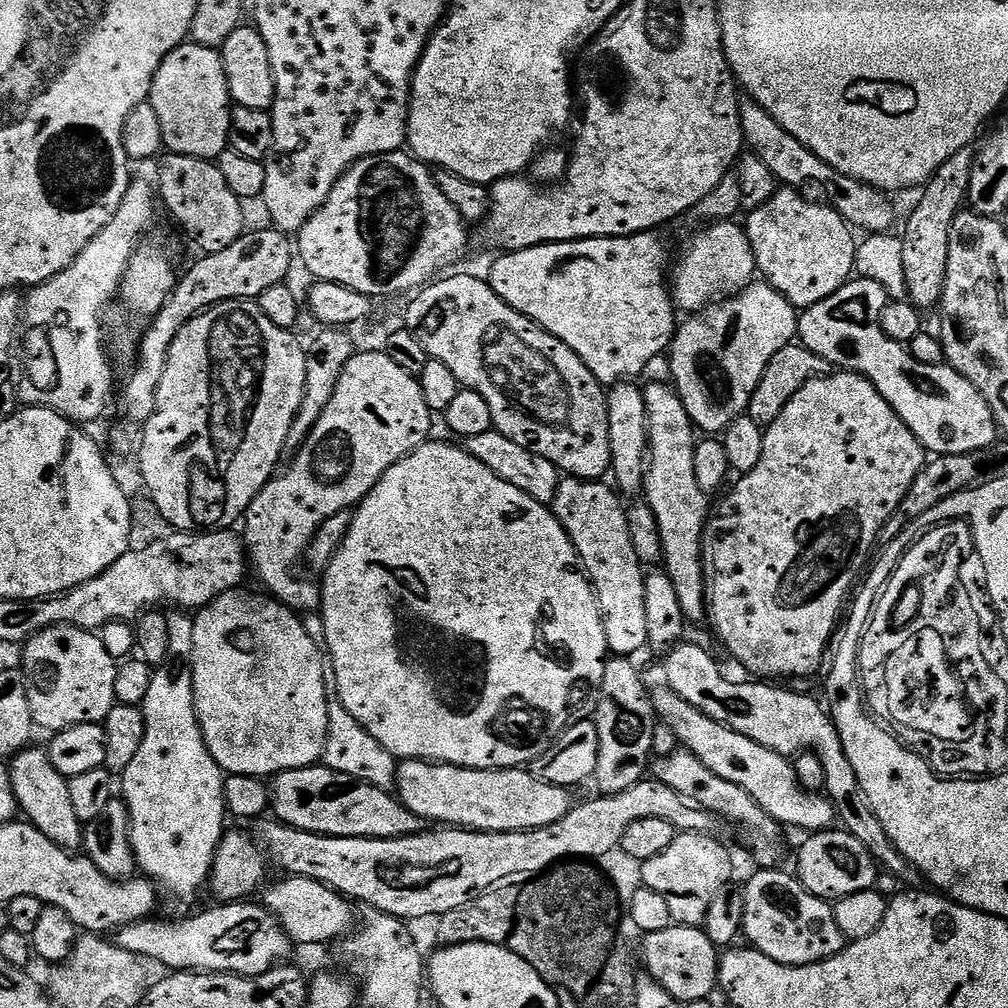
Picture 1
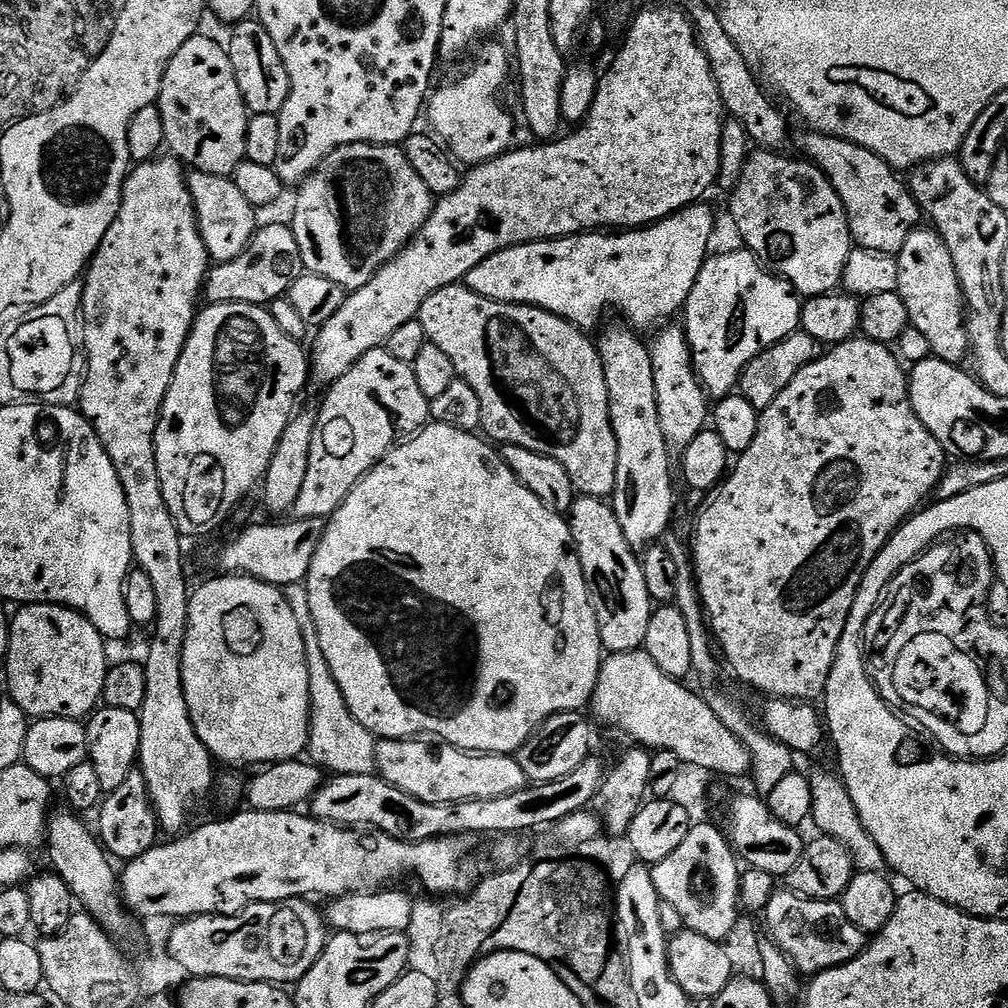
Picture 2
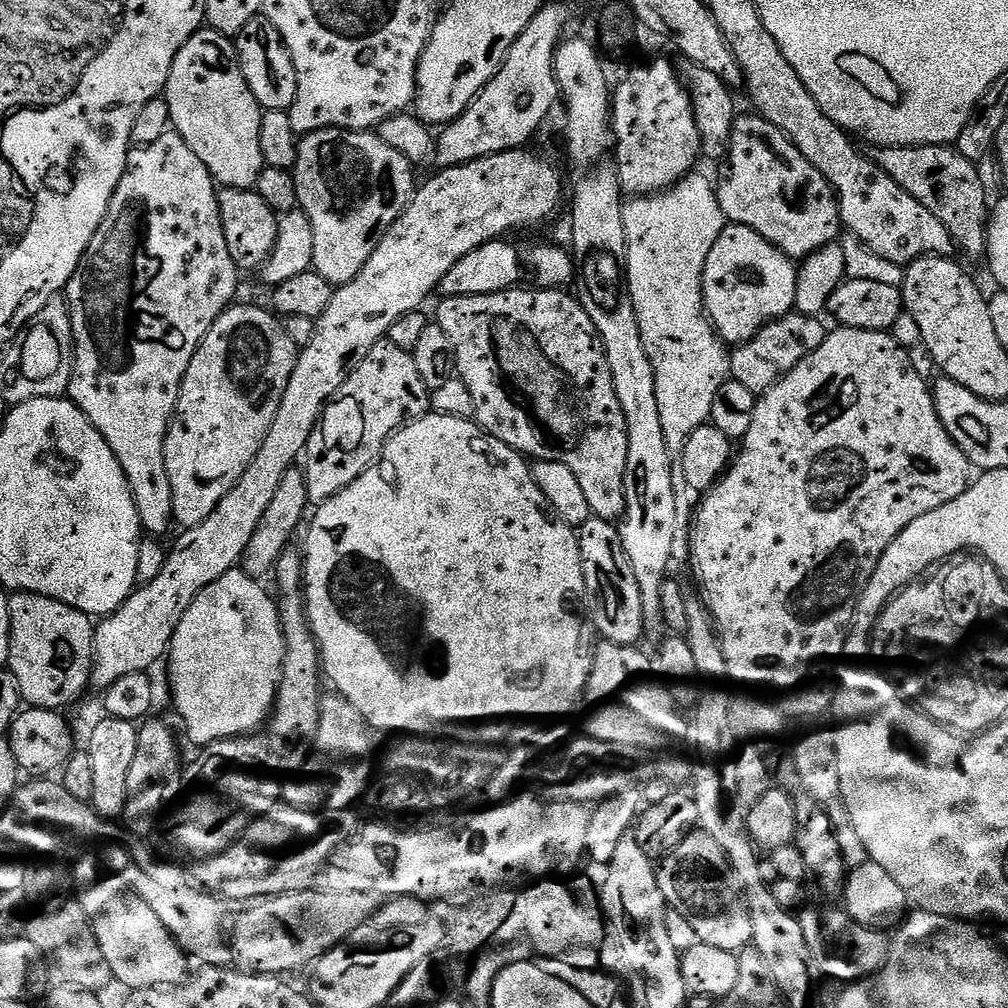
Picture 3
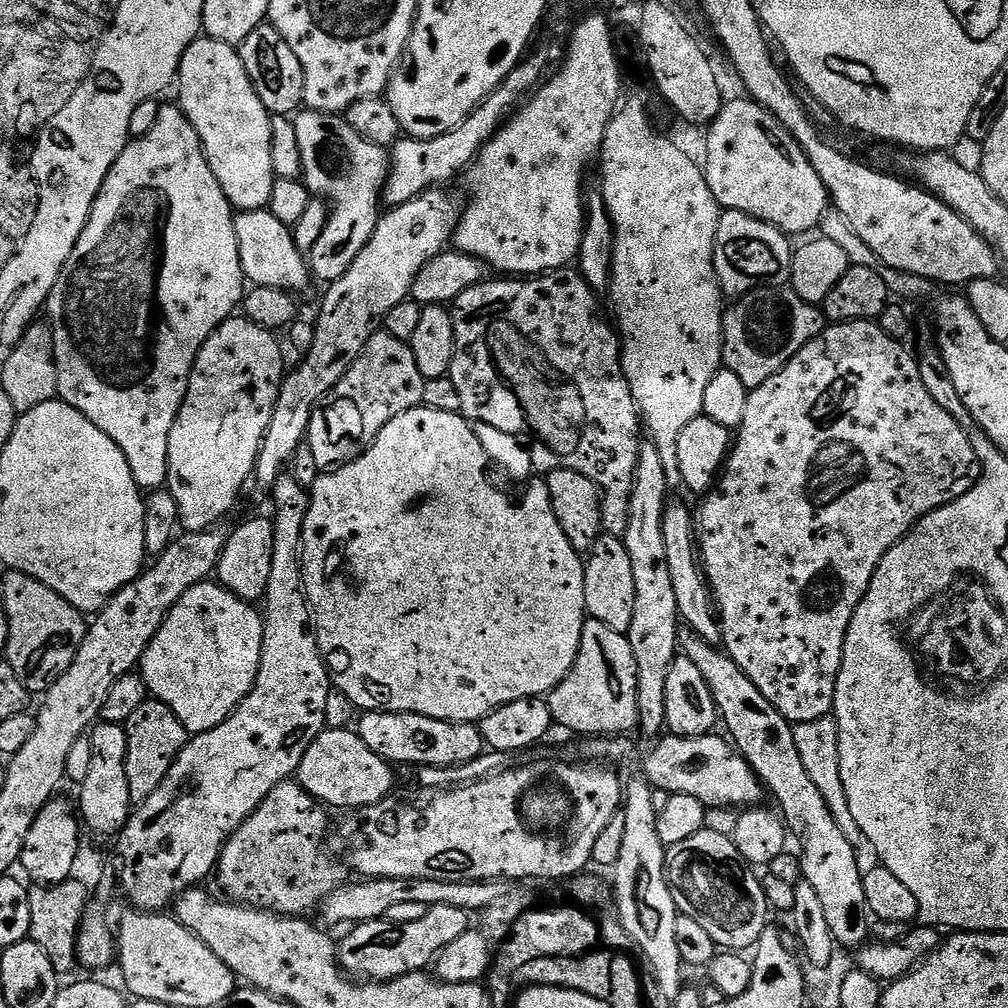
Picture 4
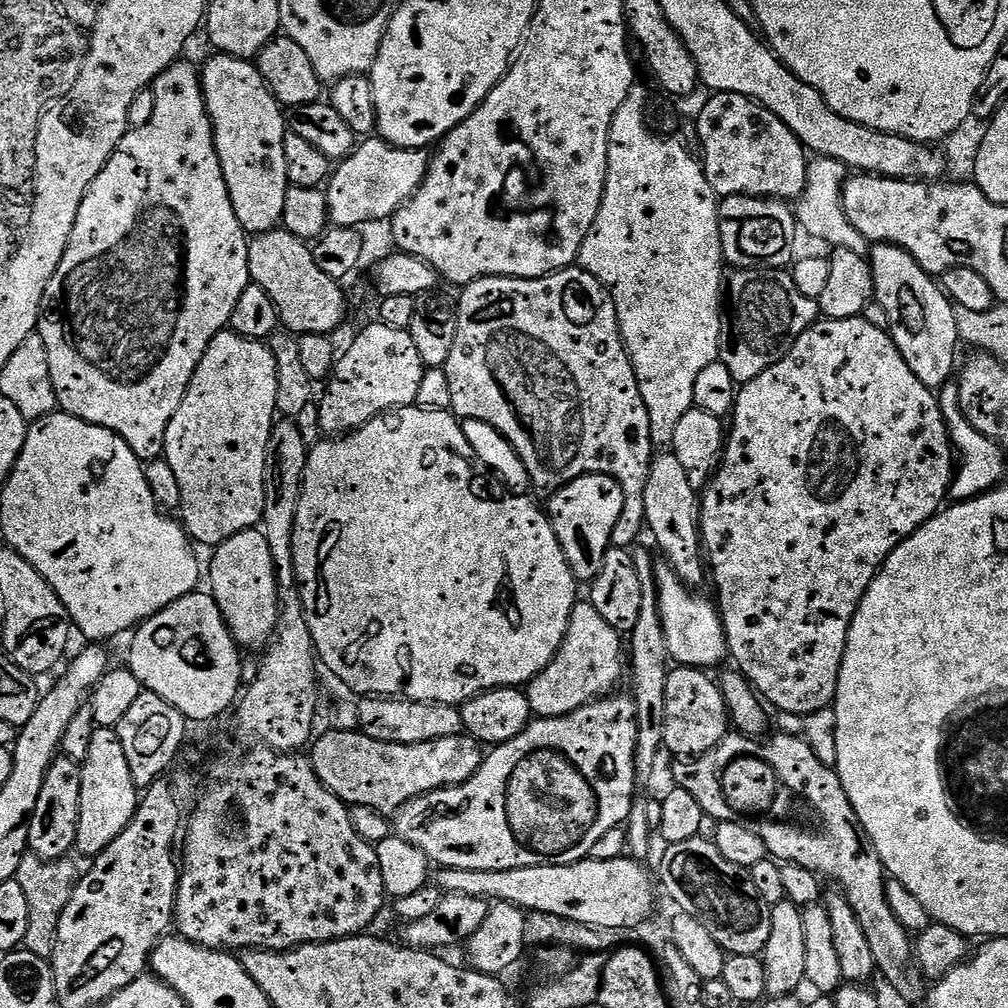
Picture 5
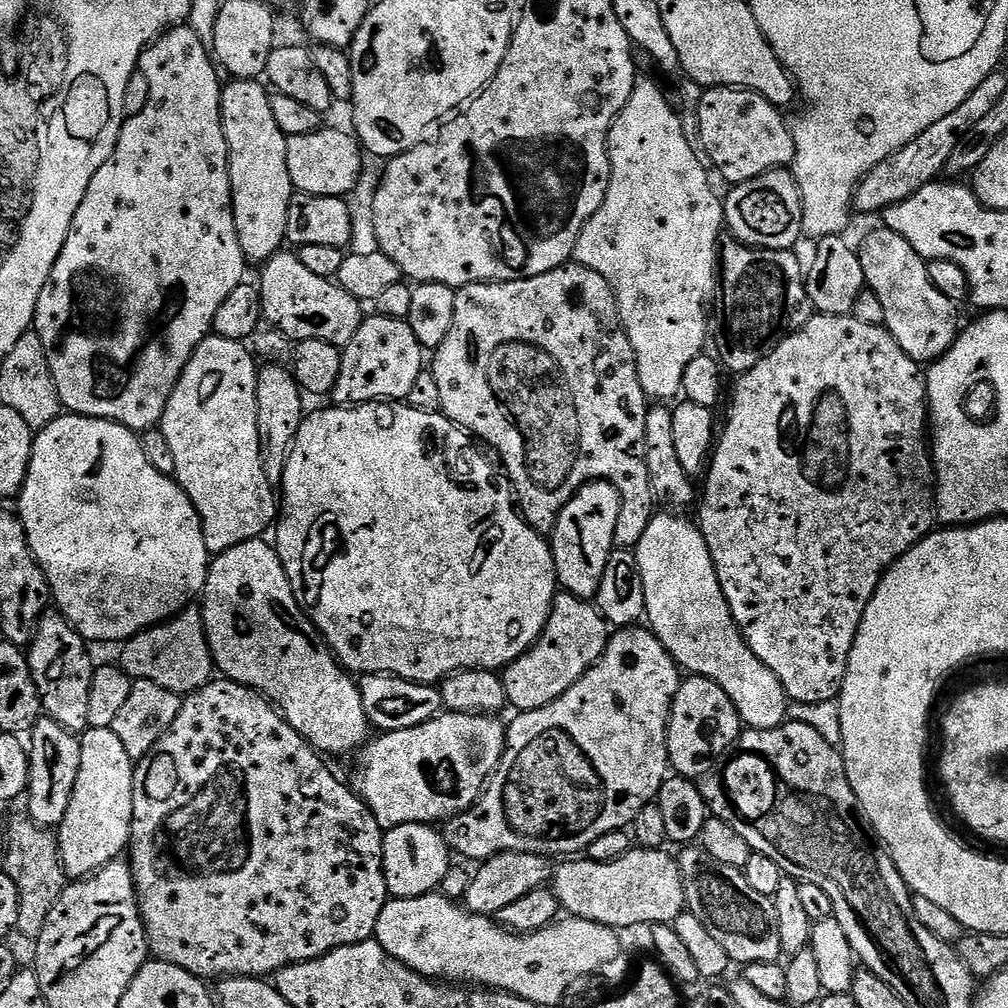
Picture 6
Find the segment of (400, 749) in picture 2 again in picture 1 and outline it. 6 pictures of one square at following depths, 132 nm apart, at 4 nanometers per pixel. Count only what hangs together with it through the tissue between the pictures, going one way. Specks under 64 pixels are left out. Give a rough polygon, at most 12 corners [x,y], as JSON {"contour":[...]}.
{"contour":[[400,760],[395,795],[425,822],[525,832],[573,793],[519,768]]}

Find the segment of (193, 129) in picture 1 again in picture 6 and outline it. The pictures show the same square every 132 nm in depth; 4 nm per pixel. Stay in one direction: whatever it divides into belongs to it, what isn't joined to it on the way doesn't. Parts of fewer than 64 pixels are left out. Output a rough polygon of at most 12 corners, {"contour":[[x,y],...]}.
{"contour":[[260,80],[220,93],[234,226],[263,266],[288,238],[288,137]]}

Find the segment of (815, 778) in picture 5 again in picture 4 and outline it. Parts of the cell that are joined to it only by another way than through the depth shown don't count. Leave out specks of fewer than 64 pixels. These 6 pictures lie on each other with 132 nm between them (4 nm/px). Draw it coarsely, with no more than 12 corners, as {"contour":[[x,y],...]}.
{"contour":[[723,735],[657,739],[643,779],[707,808],[766,789]]}

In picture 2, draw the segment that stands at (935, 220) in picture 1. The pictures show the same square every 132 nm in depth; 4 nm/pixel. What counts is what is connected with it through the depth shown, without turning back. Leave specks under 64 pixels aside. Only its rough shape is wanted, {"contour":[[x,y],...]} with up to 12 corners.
{"contour":[[935,228],[895,262],[909,325],[935,359],[969,355],[962,286]]}

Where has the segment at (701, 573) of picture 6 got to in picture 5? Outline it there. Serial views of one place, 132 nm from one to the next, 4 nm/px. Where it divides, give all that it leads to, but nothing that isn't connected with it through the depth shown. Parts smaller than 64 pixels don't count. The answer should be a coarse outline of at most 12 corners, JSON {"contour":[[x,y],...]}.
{"contour":[[655,565],[668,655],[712,670],[729,655],[719,607]]}

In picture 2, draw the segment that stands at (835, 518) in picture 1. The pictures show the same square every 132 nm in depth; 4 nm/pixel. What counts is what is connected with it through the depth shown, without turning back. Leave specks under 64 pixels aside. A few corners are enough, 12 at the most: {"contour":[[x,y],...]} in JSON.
{"contour":[[887,344],[760,413],[690,542],[707,626],[816,702],[862,574],[935,493]]}

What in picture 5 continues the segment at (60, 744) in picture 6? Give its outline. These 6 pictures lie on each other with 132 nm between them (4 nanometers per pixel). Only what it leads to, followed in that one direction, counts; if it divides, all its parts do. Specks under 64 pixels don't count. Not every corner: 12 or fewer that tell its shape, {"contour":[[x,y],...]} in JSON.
{"contour":[[58,754],[28,823],[28,852],[75,849],[82,764]]}

